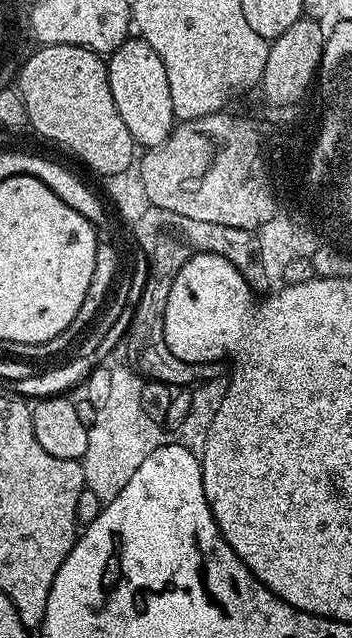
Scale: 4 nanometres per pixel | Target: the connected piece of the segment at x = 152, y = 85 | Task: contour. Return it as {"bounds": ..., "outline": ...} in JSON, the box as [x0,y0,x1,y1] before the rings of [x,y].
{"bounds":[106,37,176,148],"outline":[[[129,37],[106,60],[109,73],[109,89],[113,89],[113,101],[117,101],[117,113],[125,121],[140,148],[161,146],[176,127],[173,113],[173,97],[169,94],[169,77],[165,77],[165,61],[157,57],[157,49],[141,37]]]}

